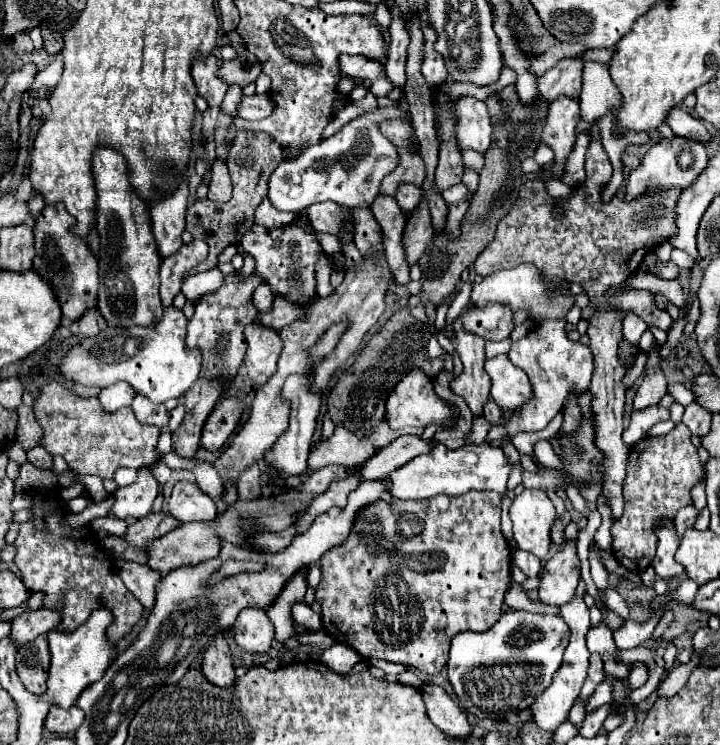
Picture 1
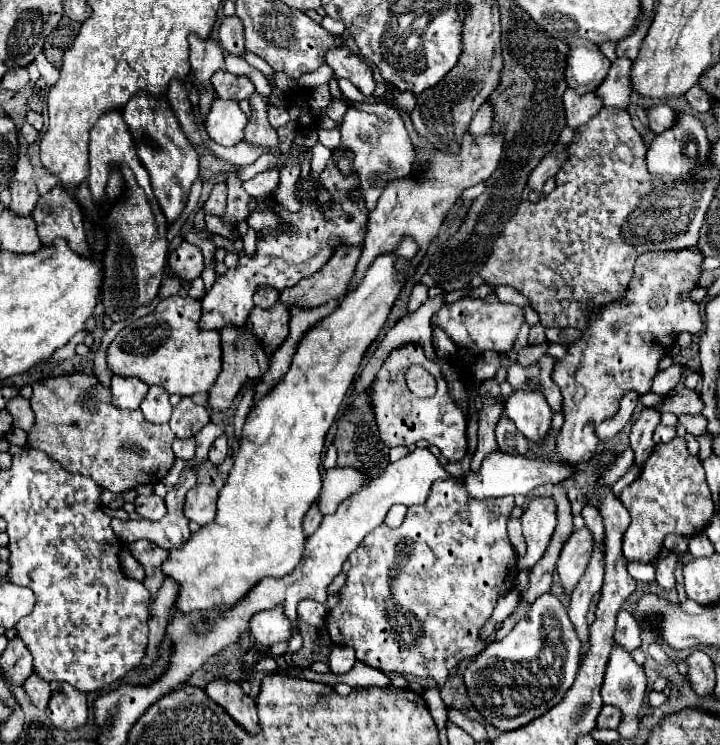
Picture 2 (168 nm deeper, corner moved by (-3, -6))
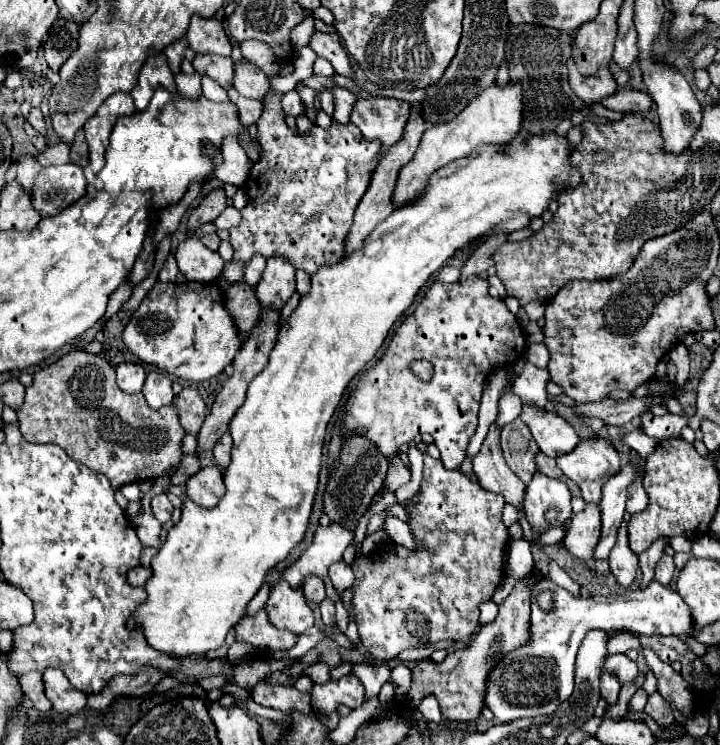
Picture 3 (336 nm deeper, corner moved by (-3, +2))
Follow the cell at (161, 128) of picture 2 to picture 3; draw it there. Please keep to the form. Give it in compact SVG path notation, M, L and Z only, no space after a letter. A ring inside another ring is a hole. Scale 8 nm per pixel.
M156 54L156 58L148 58L148 60L150 62L144 64L144 70L140 70L138 84L130 92L138 110L144 110L148 106L156 88L164 86L170 92L176 90L174 74L172 70L168 70L168 62L164 62L164 54Z

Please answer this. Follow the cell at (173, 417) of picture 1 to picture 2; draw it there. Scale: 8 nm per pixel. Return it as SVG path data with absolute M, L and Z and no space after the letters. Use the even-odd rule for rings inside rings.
M182 398L180 404L174 408L170 418L170 428L178 438L192 438L202 426L210 422L208 410L192 402L192 398Z

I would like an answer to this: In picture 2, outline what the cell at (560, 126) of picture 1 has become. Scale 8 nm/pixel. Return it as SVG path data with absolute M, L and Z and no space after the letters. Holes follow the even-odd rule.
M574 90L564 92L564 110L566 110L566 124L576 130L584 122L588 122L594 114L598 114L602 108L600 98L596 98L594 92L588 94L576 94Z

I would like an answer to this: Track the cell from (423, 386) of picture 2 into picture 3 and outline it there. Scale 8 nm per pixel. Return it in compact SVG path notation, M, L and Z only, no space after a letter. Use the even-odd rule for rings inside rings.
M416 360L414 366L412 366L412 370L414 370L414 374L418 374L422 380L432 378L432 374L434 374L434 368L432 368L432 364L430 364L428 360Z

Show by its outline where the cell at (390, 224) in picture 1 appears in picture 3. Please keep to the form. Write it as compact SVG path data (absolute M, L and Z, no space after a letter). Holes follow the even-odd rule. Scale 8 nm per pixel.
M468 276L466 280L444 284L436 282L426 292L422 304L408 316L402 326L392 336L380 362L362 374L356 388L344 406L344 418L340 422L342 440L352 434L364 434L376 444L376 448L392 460L400 452L402 444L408 444L418 434L428 432L440 450L440 460L446 468L458 468L466 456L466 446L470 436L478 428L478 408L488 374L496 368L504 368L524 358L526 338L516 320L516 316L506 308L506 304L488 294L488 282L480 276ZM426 358L434 364L432 380L418 380L412 372L412 362Z

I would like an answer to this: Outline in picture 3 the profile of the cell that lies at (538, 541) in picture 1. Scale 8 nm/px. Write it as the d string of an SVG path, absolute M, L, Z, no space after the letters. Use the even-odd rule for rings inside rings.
M534 472L530 484L526 486L524 498L524 512L532 530L542 534L548 528L564 524L572 516L570 498L566 482Z

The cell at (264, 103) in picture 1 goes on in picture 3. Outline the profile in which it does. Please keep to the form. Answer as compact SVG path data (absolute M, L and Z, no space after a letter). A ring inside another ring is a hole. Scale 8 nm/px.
M296 90L286 92L286 94L282 96L282 110L284 110L286 116L294 116L294 118L298 118L300 114L304 114L306 106L304 106L304 102L300 100L300 96L298 96Z

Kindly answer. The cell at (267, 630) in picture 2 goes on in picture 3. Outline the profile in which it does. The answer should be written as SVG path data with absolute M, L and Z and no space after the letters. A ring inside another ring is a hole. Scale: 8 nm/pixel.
M278 580L266 602L270 622L276 628L286 628L294 634L314 626L314 614L304 598L302 588L292 588L288 582Z

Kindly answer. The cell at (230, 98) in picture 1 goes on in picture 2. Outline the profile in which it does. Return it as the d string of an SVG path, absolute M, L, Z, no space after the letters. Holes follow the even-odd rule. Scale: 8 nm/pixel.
M216 98L212 102L206 130L210 134L210 138L222 146L236 146L238 142L244 140L244 126L246 126L248 118L246 114L240 110L238 102L232 100L220 100Z

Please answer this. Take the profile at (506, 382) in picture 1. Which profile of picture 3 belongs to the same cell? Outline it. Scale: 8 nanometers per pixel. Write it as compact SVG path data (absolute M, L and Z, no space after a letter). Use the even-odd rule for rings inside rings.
M522 406L520 418L528 424L540 452L550 458L568 454L580 442L576 430L564 418L558 418L552 412L546 412L536 406Z

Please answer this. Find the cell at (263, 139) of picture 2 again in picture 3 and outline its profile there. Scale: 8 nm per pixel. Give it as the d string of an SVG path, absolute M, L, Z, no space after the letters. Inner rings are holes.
M242 58L240 62L234 64L234 88L246 96L246 98L254 98L260 100L266 92L268 92L268 76L250 60Z

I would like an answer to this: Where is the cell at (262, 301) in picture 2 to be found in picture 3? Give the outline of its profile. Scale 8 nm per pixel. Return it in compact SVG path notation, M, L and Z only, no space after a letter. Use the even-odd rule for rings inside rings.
M254 254L254 258L246 264L246 270L244 270L244 280L252 286L258 284L262 272L264 272L264 266L266 266L266 258L262 254Z

